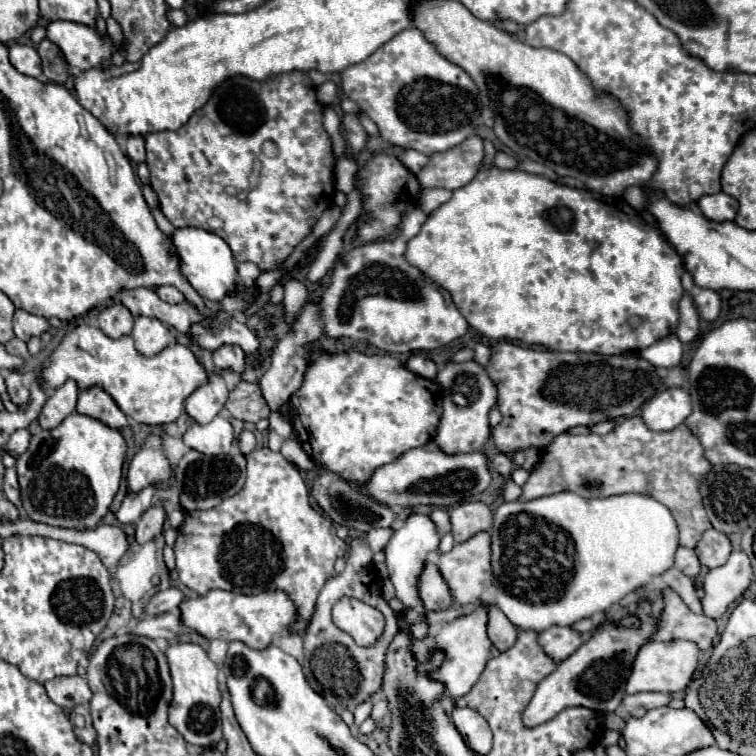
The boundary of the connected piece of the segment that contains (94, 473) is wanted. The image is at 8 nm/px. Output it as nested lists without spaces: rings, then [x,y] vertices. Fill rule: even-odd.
[[[74,412],[54,430],[36,432],[30,440],[28,450],[18,456],[16,464],[18,482],[22,488],[22,506],[26,516],[50,526],[78,528],[78,530],[94,528],[104,518],[114,494],[118,492],[124,458],[126,458],[126,440],[120,434],[120,430],[110,430],[110,426],[86,414]]]

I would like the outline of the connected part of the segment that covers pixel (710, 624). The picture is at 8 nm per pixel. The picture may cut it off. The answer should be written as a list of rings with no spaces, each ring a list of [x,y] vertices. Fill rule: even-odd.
[[[664,588],[662,598],[664,608],[658,620],[658,630],[650,640],[668,642],[684,638],[694,642],[700,650],[708,650],[716,636],[716,622],[706,616],[696,616],[672,588]]]

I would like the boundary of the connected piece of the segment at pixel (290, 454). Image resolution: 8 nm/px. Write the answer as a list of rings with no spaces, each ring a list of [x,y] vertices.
[[[286,440],[284,444],[282,444],[282,456],[286,458],[286,460],[290,460],[292,464],[296,464],[300,470],[316,470],[316,464],[308,458],[308,454],[302,450],[302,446],[296,442],[296,440]]]

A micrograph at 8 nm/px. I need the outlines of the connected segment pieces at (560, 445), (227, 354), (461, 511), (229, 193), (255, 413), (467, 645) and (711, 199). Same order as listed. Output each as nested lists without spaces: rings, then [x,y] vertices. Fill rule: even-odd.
[[[632,416],[620,420],[618,426],[604,436],[574,436],[564,432],[554,438],[554,442],[544,448],[540,464],[532,470],[522,492],[526,500],[564,490],[582,498],[604,498],[628,492],[646,494],[670,508],[680,530],[680,546],[696,548],[702,534],[710,528],[700,494],[700,482],[708,472],[710,464],[702,454],[702,444],[684,424],[670,432],[654,432],[640,416]]]
[[[220,346],[212,352],[216,368],[230,368],[234,372],[244,370],[244,352],[240,346]]]
[[[478,500],[462,502],[450,510],[452,518],[452,536],[456,542],[464,542],[478,532],[490,530],[492,510]]]
[[[296,70],[288,72],[288,74],[278,74],[278,76],[264,80],[264,82],[254,82],[254,80],[244,78],[244,76],[230,78],[230,80],[220,84],[220,94],[212,96],[200,110],[196,110],[192,114],[192,118],[180,130],[174,130],[174,132],[164,130],[164,132],[146,134],[146,164],[150,170],[150,186],[158,194],[160,210],[170,220],[170,224],[174,228],[196,226],[196,228],[208,230],[206,220],[210,216],[218,216],[224,222],[224,226],[220,230],[216,230],[216,234],[230,246],[234,260],[236,262],[254,262],[260,270],[272,270],[280,262],[284,262],[292,254],[292,250],[312,232],[312,228],[318,222],[324,208],[328,208],[334,202],[334,190],[336,190],[334,188],[334,162],[336,162],[336,156],[334,156],[332,140],[322,126],[322,104],[316,100],[316,92],[310,84],[308,74],[296,72]],[[264,140],[274,140],[278,144],[278,156],[276,158],[268,158],[262,154],[262,142]]]
[[[240,380],[228,396],[226,410],[242,422],[258,422],[260,418],[268,418],[270,410],[266,406],[266,400],[260,392],[258,384],[250,384]]]
[[[484,600],[478,602],[472,612],[468,612],[462,618],[456,618],[448,626],[444,626],[434,638],[434,648],[444,650],[446,660],[432,676],[436,680],[444,682],[446,696],[464,696],[464,694],[468,694],[470,688],[480,678],[480,674],[484,672],[484,666],[486,666],[488,658],[490,658],[490,648],[492,648],[492,642],[490,642],[490,638],[486,634],[486,626],[488,626],[486,606],[488,606],[488,602],[484,602]]]
[[[718,192],[718,194],[702,196],[698,200],[698,208],[702,214],[706,214],[706,218],[714,218],[714,222],[726,222],[726,220],[734,220],[738,204],[732,196]]]

